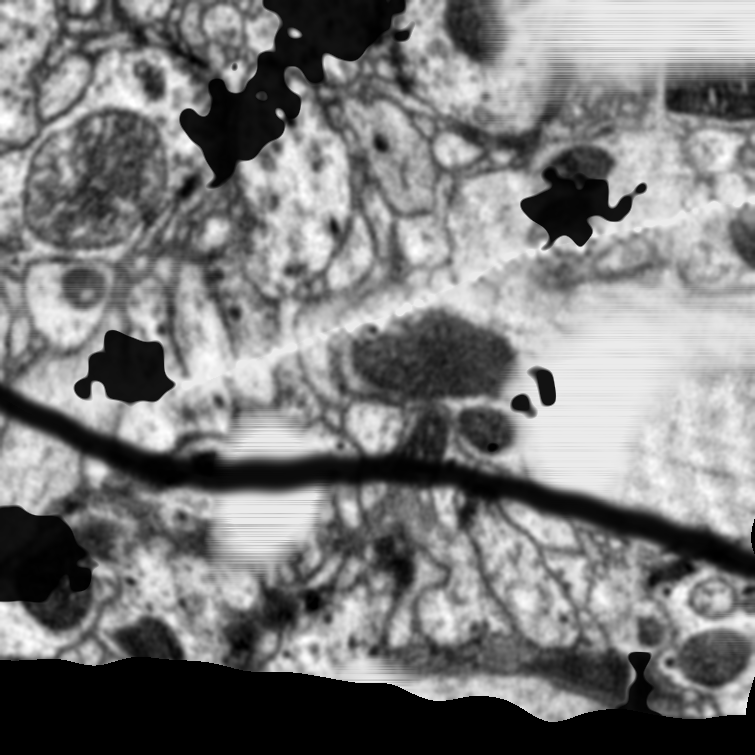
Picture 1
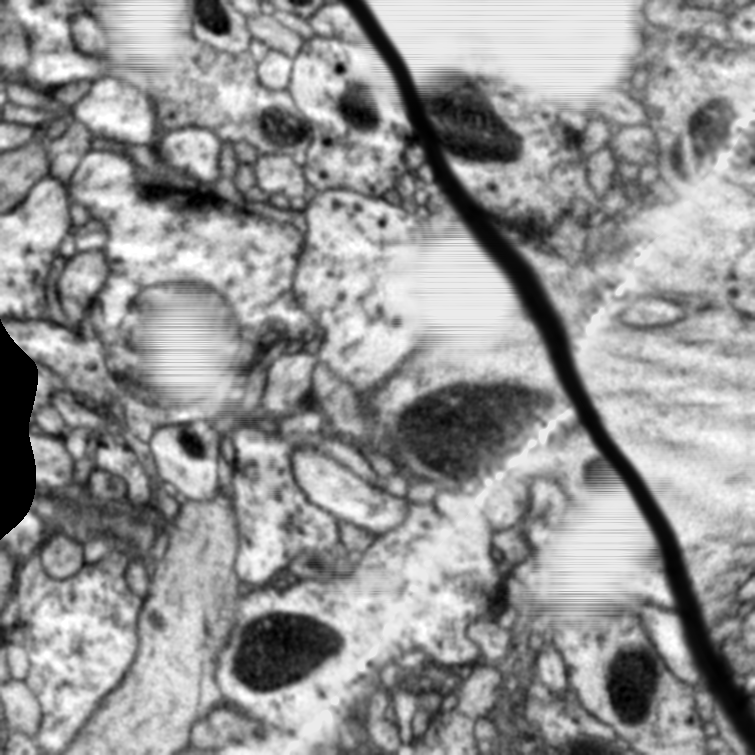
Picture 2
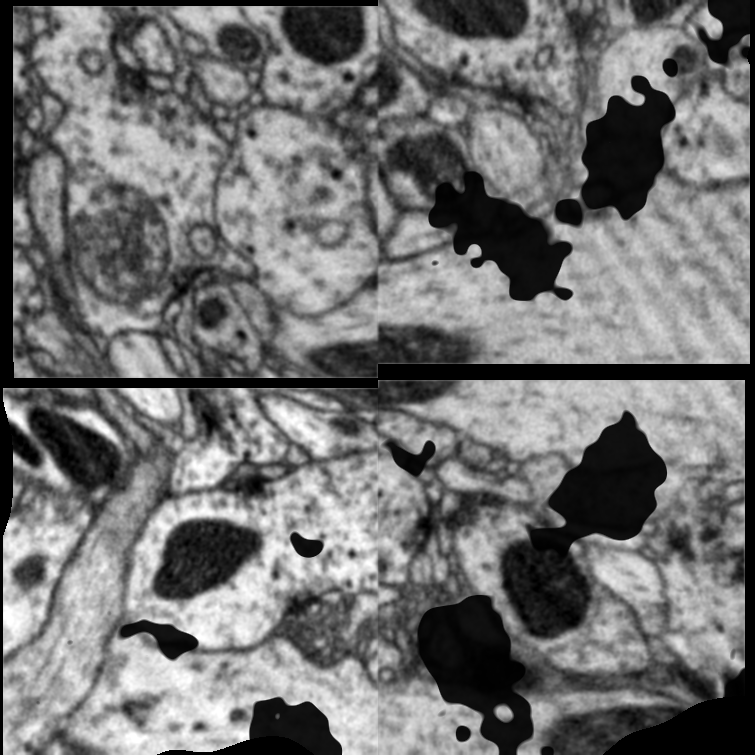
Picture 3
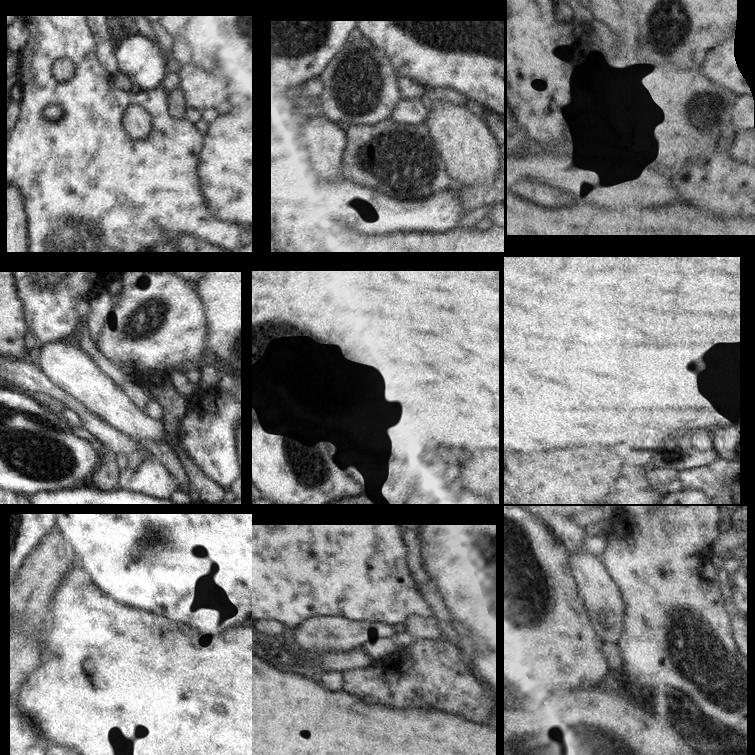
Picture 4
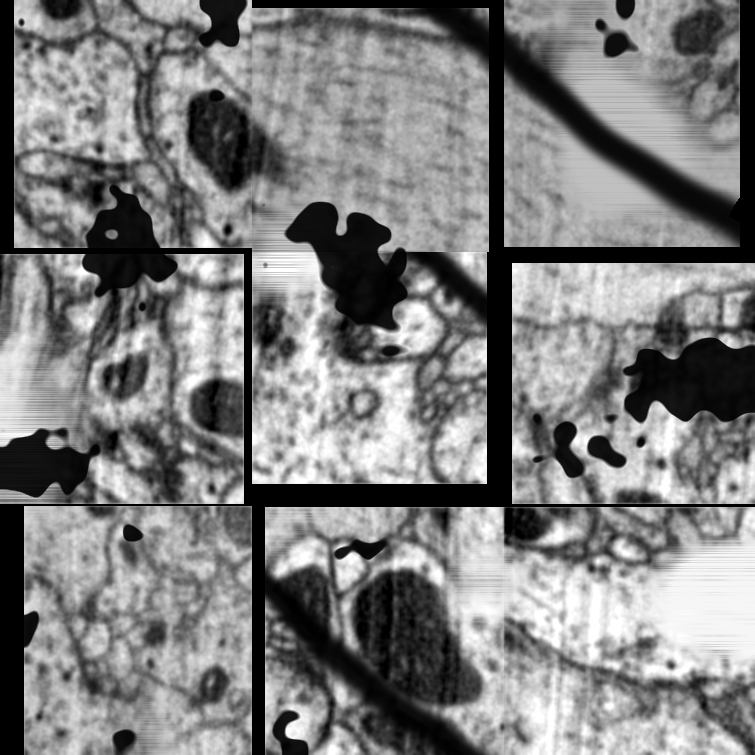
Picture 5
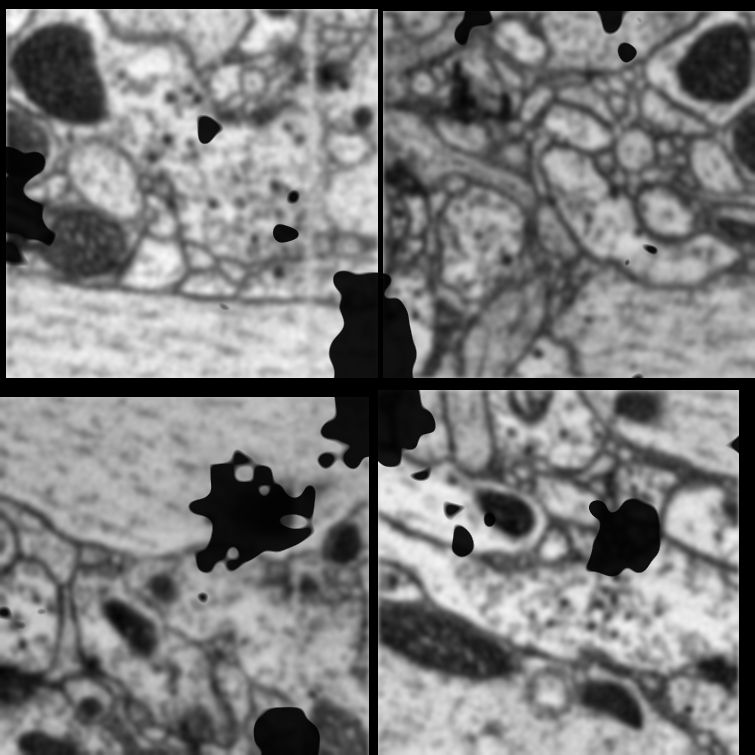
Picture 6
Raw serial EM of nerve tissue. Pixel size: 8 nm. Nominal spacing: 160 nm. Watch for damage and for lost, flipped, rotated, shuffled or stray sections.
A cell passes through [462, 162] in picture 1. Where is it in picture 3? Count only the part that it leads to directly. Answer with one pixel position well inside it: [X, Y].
[449, 111]

